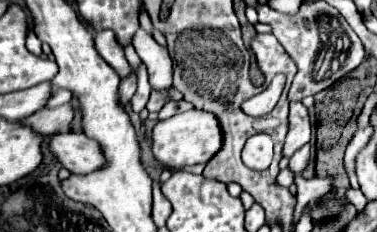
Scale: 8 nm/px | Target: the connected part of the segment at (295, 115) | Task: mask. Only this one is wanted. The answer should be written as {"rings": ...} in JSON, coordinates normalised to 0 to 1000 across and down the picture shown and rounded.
{"rings":[[[769,440],[769,569],[748,647],[753,681],[769,681],[790,638],[822,612],[825,586],[828,552],[812,457],[801,440]]]}

